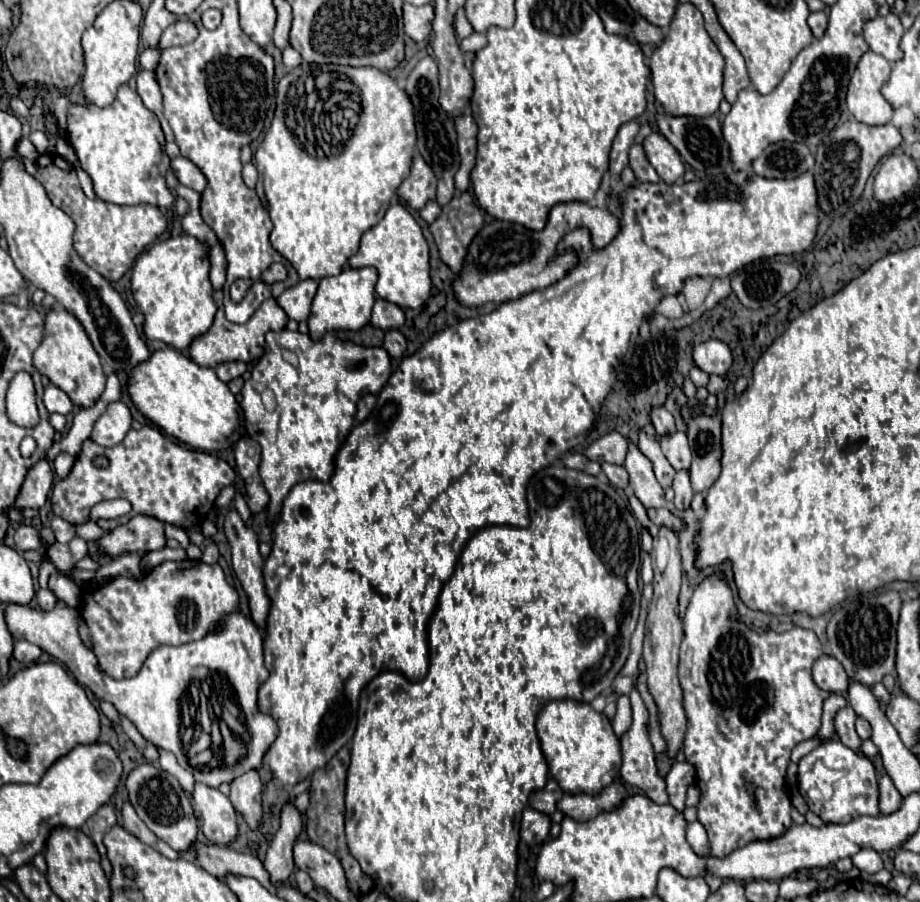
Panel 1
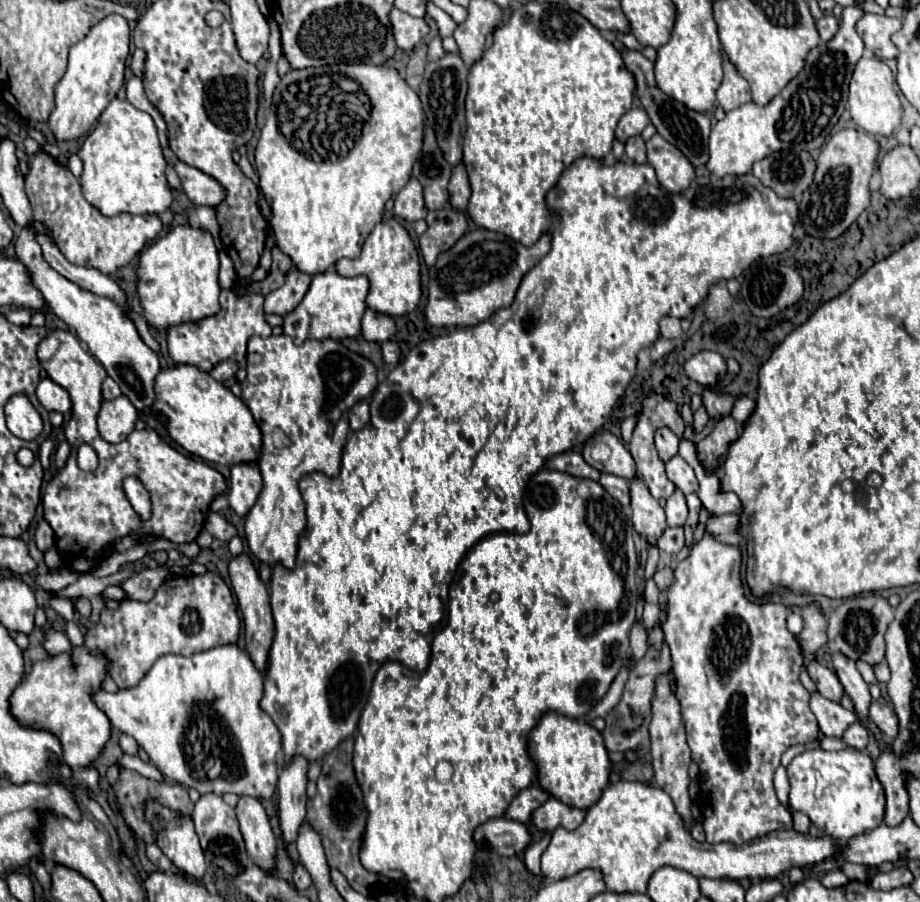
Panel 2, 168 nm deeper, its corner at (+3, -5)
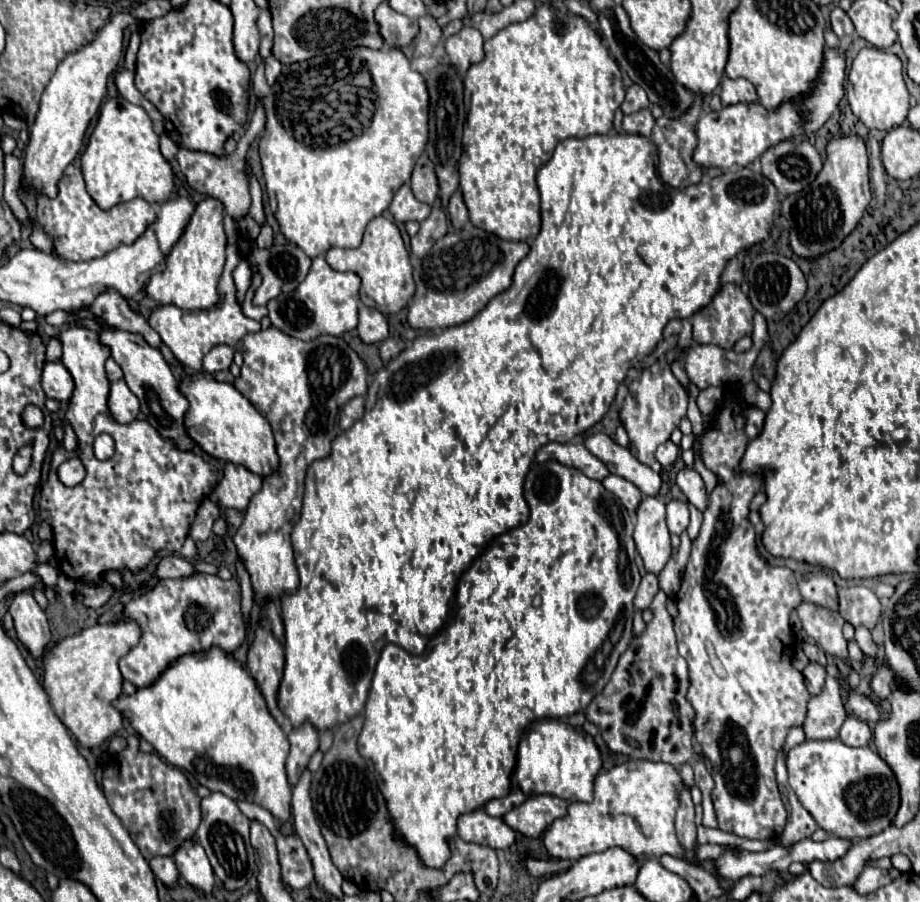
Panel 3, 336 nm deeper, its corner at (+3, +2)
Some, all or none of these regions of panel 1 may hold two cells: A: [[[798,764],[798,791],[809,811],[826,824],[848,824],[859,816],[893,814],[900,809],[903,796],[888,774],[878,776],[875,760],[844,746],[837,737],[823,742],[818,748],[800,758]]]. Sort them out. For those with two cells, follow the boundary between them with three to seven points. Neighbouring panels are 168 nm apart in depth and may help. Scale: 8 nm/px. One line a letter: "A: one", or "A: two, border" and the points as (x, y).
A: two, border (878, 776), (878, 809), (881, 813)

